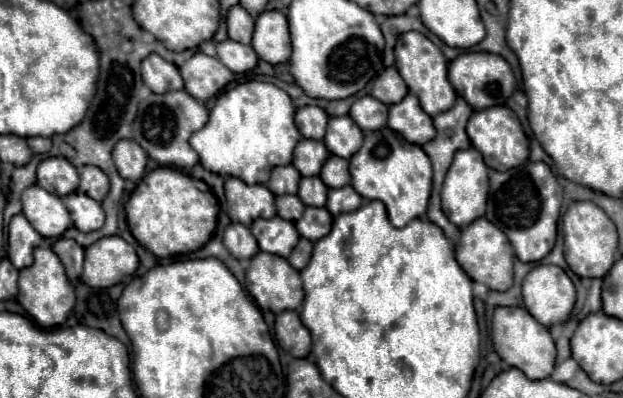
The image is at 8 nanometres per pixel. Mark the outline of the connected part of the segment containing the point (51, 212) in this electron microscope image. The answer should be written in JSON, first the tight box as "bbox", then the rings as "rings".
{"bbox":[22,185,72,239],"rings":[[[32,185],[22,193],[22,213],[34,223],[34,229],[48,239],[60,237],[72,225],[62,199],[38,185]]]}

